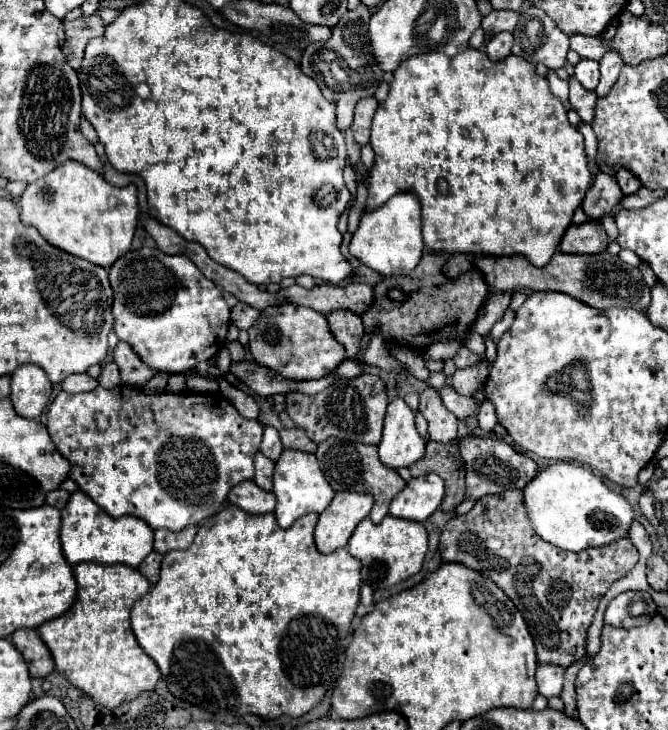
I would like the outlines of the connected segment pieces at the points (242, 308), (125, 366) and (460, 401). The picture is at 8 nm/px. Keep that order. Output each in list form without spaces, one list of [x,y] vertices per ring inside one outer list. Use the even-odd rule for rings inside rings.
[[[238,302],[234,308],[232,308],[232,314],[230,314],[230,322],[234,324],[234,326],[238,326],[240,330],[248,330],[252,324],[254,324],[254,320],[258,318],[258,310],[256,308],[252,308],[252,306],[246,306],[244,302]]]
[[[118,342],[118,346],[112,350],[112,356],[120,368],[120,376],[124,384],[142,388],[156,374],[138,358],[138,354],[134,354],[132,346],[126,342]]]
[[[444,386],[438,390],[440,396],[442,396],[442,402],[448,406],[448,410],[452,414],[456,414],[458,420],[466,420],[470,418],[472,414],[478,416],[478,410],[480,410],[480,404],[476,404],[474,398],[466,398],[466,396],[460,396],[458,392],[452,390],[452,386]]]

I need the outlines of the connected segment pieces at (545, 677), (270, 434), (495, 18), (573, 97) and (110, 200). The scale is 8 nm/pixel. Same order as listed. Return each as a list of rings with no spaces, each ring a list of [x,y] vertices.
[[[540,664],[536,670],[536,684],[538,692],[546,698],[558,696],[562,692],[562,682],[564,682],[564,668],[554,666],[554,664]]]
[[[264,426],[264,436],[262,436],[262,446],[260,446],[260,452],[264,456],[268,456],[270,460],[278,460],[280,456],[280,450],[282,450],[282,442],[280,442],[280,436],[278,436],[278,430],[272,428],[272,426]]]
[[[492,10],[488,16],[482,18],[482,28],[486,34],[498,34],[498,32],[512,32],[518,22],[518,12],[510,10]]]
[[[574,76],[568,80],[568,84],[570,84],[570,104],[572,104],[572,108],[578,112],[578,116],[584,122],[592,122],[596,92],[582,88],[582,84]]]
[[[70,160],[46,174],[46,178],[28,184],[20,198],[20,218],[38,228],[56,248],[110,268],[130,250],[138,224],[138,190],[134,184],[116,188],[96,170]]]

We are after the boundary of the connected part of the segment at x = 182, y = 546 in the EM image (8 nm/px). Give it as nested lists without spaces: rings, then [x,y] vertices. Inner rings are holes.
[[[186,526],[182,532],[172,532],[172,530],[156,530],[154,532],[154,550],[160,554],[166,554],[170,550],[186,550],[194,536],[196,536],[198,526]]]

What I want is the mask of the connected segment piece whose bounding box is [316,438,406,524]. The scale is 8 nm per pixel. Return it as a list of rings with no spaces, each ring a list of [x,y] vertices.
[[[328,438],[326,442],[318,444],[316,458],[322,468],[322,474],[326,476],[328,484],[332,486],[334,492],[352,490],[352,492],[366,492],[366,494],[374,496],[374,508],[372,508],[370,520],[376,524],[388,514],[390,500],[402,490],[402,486],[406,486],[406,482],[400,478],[400,474],[396,470],[390,470],[390,466],[380,462],[378,450],[372,444]]]

